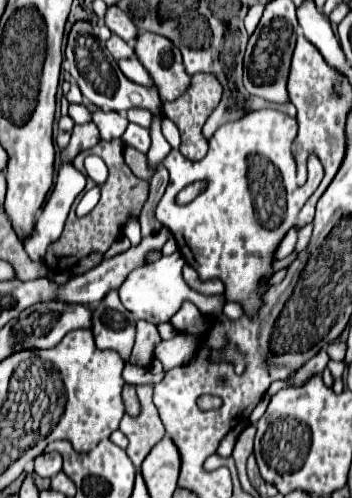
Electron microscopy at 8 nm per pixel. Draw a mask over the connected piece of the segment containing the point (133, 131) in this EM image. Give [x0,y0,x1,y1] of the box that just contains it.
[123,123,151,153]

